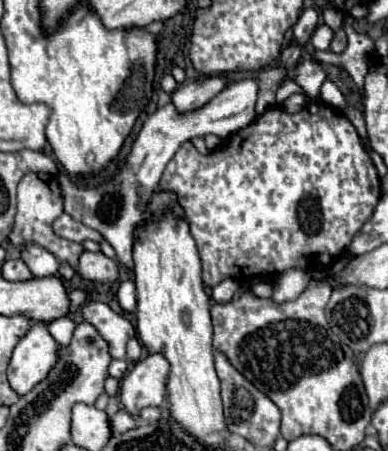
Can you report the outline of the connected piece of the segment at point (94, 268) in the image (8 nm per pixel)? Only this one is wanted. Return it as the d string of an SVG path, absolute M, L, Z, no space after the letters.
M82 252L80 256L80 276L92 282L116 282L118 280L118 264L106 258L102 252Z

